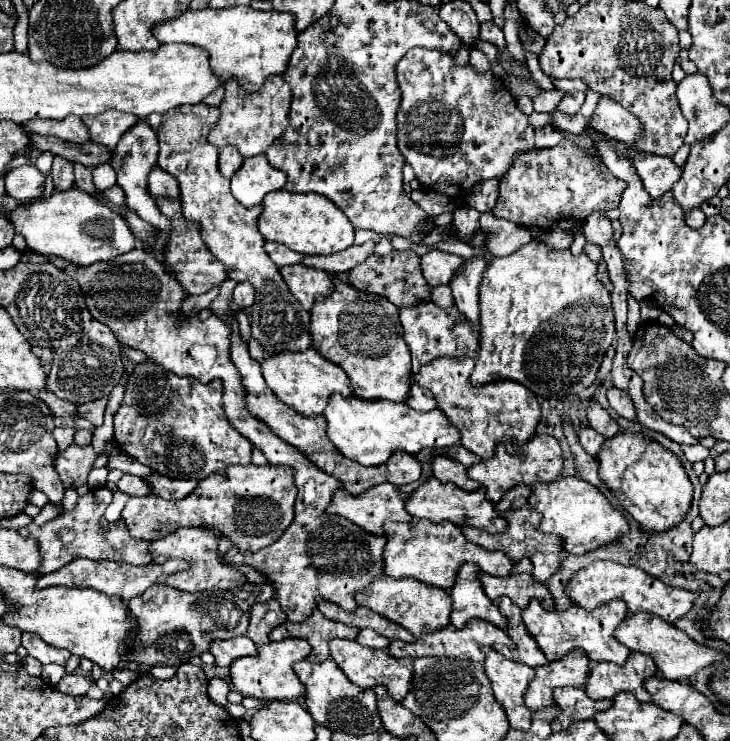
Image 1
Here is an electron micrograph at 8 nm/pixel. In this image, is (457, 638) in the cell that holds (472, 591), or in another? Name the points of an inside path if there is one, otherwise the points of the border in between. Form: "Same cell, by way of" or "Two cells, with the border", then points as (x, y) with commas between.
Two cells, with the border (450, 624), (457, 627), (457, 629), (462, 629), (469, 622), (469, 619), (475, 618), (493, 623), (493, 625), (505, 630)

